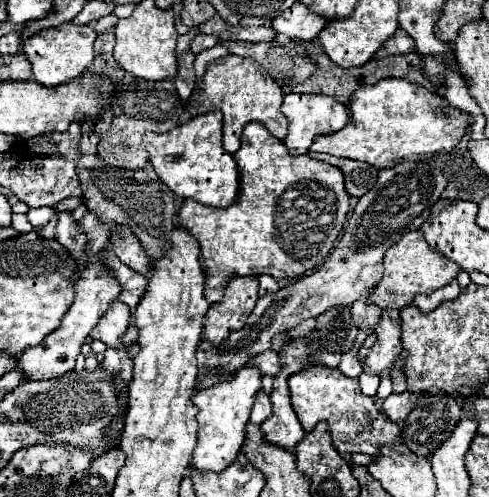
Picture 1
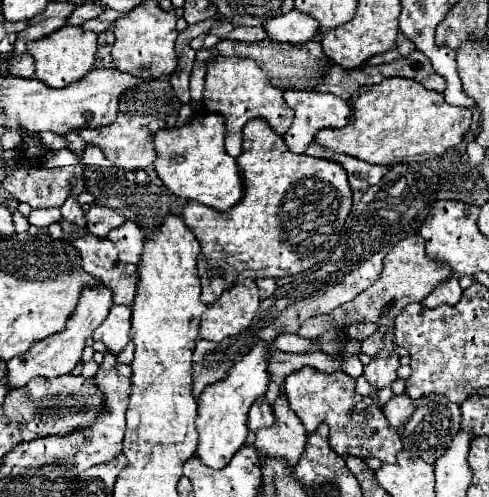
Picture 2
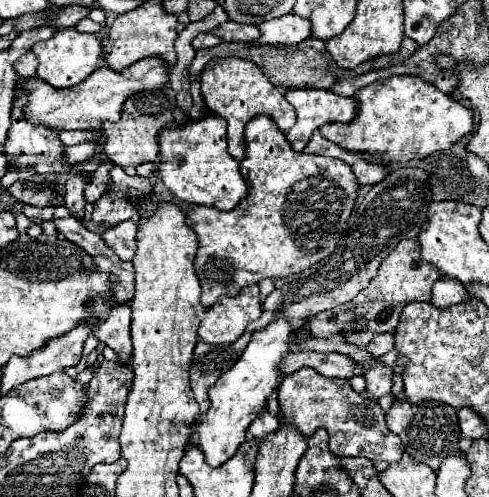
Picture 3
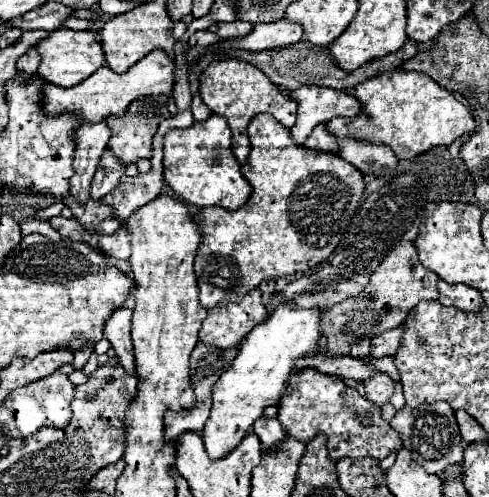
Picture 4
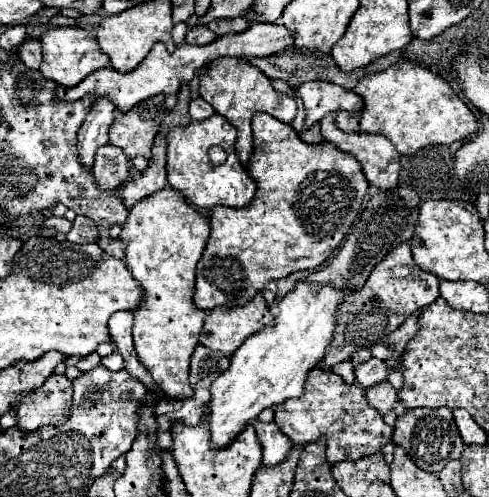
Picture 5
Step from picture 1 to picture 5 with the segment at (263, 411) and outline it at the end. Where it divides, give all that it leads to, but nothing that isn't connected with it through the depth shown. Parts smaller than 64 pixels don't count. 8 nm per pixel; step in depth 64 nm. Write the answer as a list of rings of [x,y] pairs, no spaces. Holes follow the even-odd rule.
[[[256,422],[254,424],[258,440],[262,444],[262,456],[264,456],[264,466],[268,464],[278,464],[280,460],[284,460],[284,456],[288,456],[292,442],[288,440],[288,436],[284,436],[284,432],[274,424],[264,424],[264,422]]]

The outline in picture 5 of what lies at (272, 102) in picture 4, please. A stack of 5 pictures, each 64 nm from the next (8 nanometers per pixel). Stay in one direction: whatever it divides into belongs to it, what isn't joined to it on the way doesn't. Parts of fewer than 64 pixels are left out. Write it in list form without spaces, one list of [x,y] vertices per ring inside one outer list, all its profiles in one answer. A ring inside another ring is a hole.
[[[216,58],[206,72],[200,76],[200,96],[220,114],[224,116],[238,132],[236,138],[236,154],[242,164],[248,162],[252,154],[252,132],[250,120],[256,112],[266,112],[278,120],[291,124],[296,116],[296,100],[280,94],[272,88],[270,80],[256,66],[248,64],[244,58]]]

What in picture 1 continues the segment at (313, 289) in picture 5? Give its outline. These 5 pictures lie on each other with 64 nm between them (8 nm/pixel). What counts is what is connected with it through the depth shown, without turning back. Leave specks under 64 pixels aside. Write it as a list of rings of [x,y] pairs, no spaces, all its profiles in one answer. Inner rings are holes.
[[[244,366],[236,372],[234,380],[218,382],[192,396],[192,404],[198,408],[198,414],[196,414],[198,444],[192,454],[190,468],[198,470],[198,472],[222,472],[236,460],[236,456],[240,454],[240,448],[244,444],[246,424],[248,424],[250,410],[252,410],[252,400],[260,388],[262,388],[260,372],[252,366]]]

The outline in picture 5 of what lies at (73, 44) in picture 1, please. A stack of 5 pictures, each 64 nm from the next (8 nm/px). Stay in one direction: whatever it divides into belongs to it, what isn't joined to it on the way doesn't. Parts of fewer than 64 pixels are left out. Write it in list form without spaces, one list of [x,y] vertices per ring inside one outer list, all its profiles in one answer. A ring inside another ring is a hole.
[[[52,26],[42,34],[40,42],[42,42],[42,56],[44,56],[40,72],[44,78],[48,78],[60,86],[72,88],[74,84],[82,82],[88,74],[110,66],[108,56],[100,50],[100,46],[98,46],[98,42],[90,30]]]

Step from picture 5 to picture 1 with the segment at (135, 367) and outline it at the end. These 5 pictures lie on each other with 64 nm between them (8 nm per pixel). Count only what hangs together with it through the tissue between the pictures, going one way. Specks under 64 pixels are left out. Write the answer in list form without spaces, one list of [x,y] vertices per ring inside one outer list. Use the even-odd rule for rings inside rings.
[[[112,300],[110,308],[104,312],[104,316],[98,320],[98,324],[92,328],[90,336],[94,340],[104,342],[106,346],[120,346],[120,336],[126,332],[130,320],[130,308],[120,302]]]

